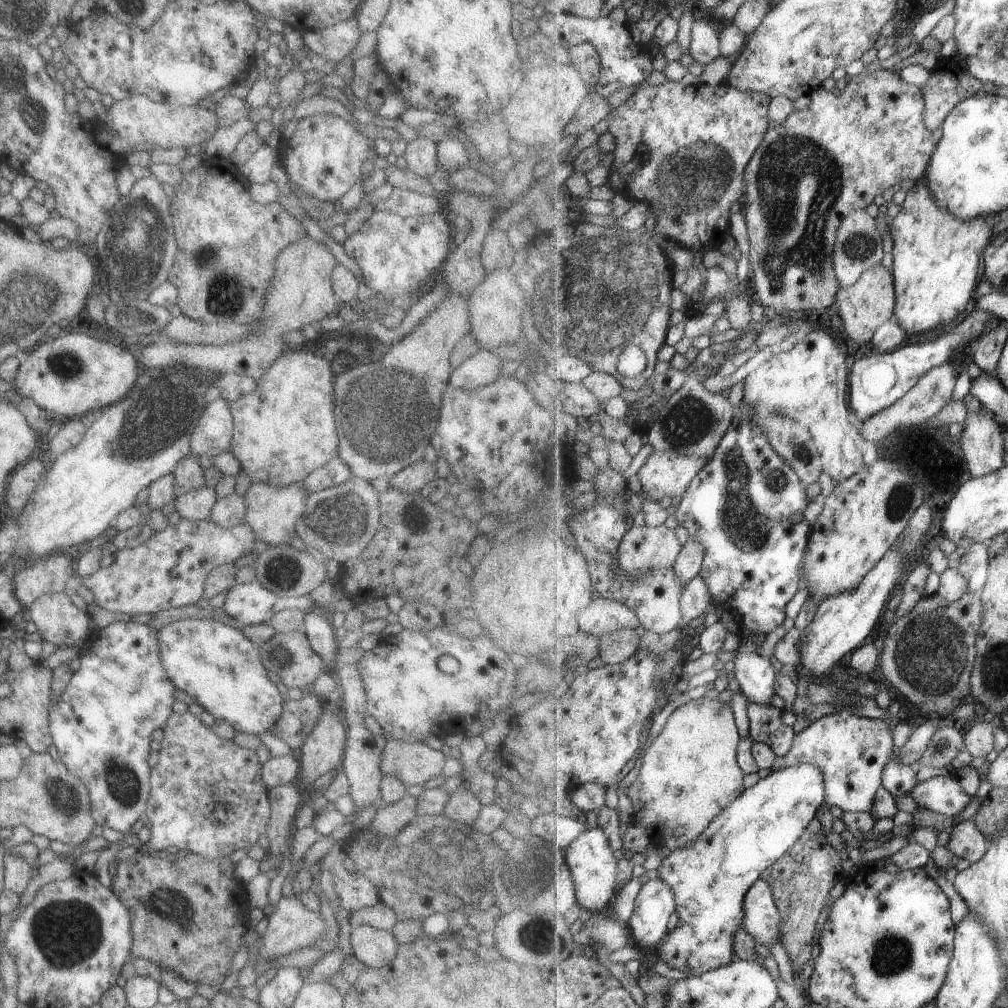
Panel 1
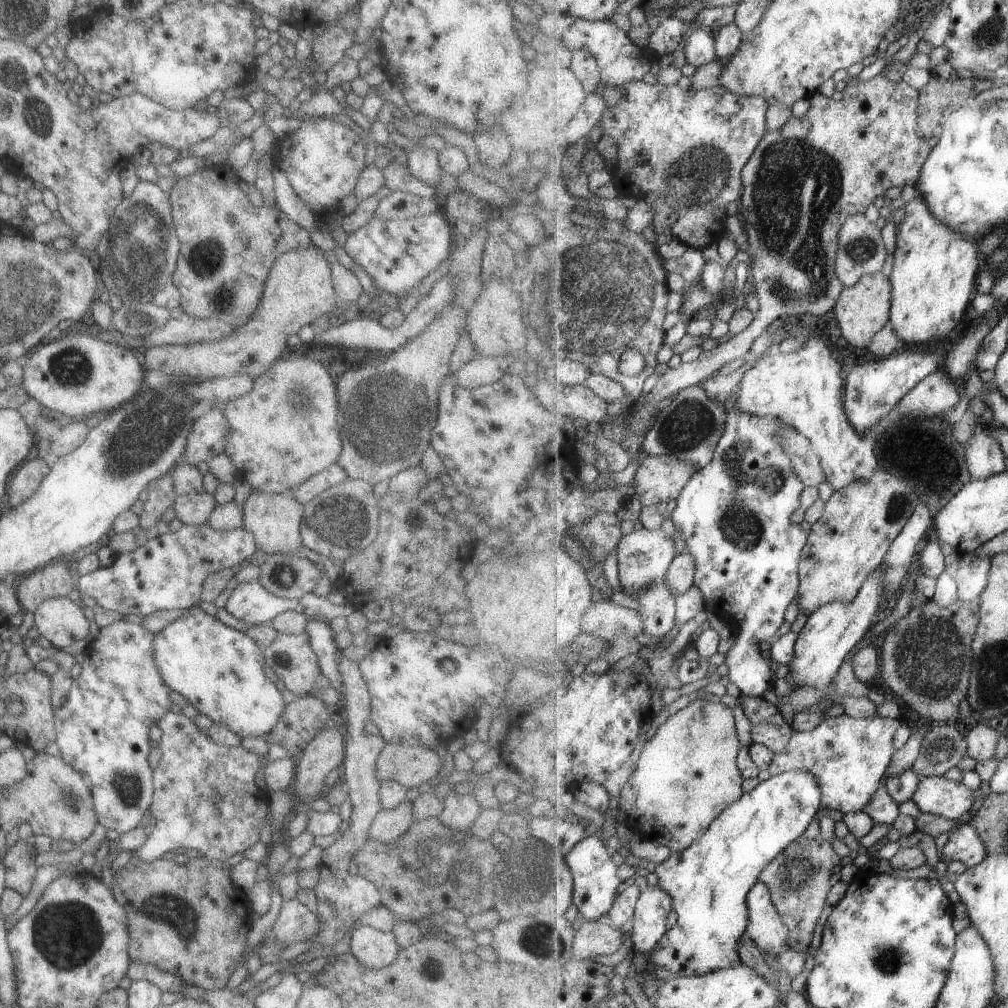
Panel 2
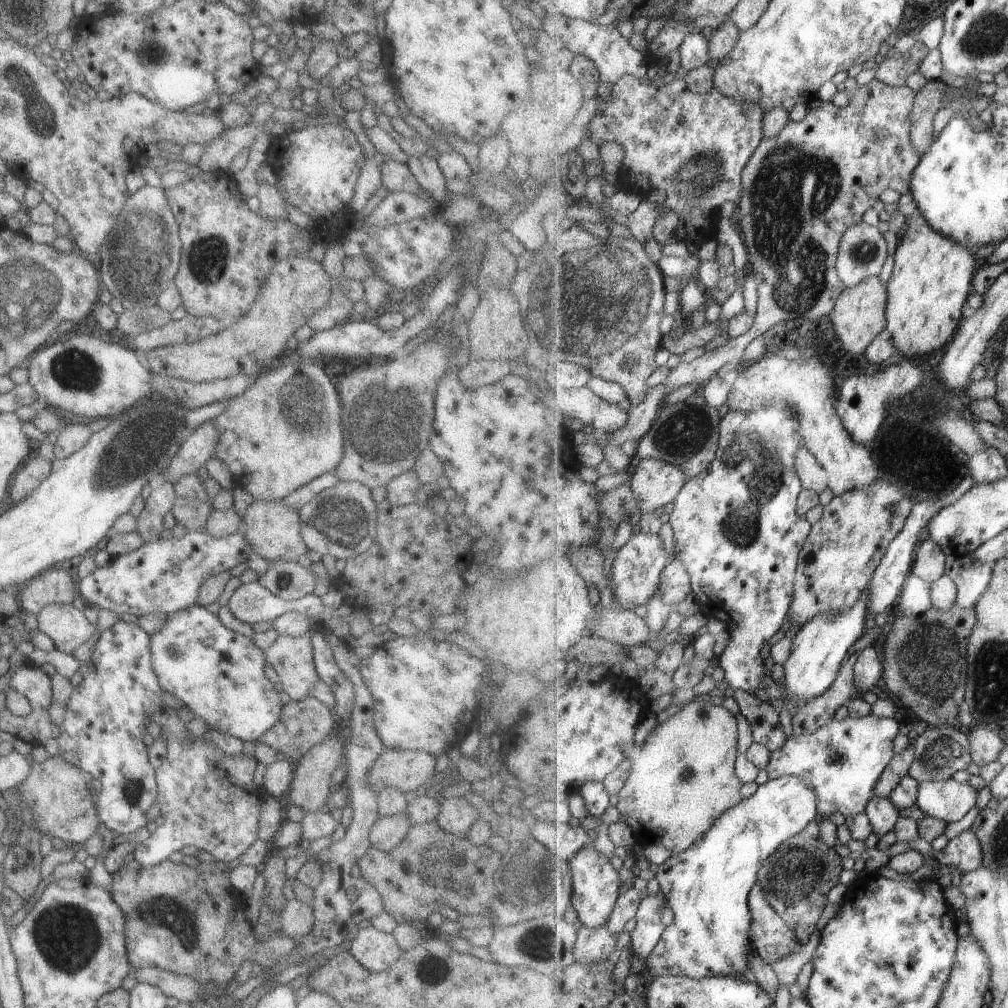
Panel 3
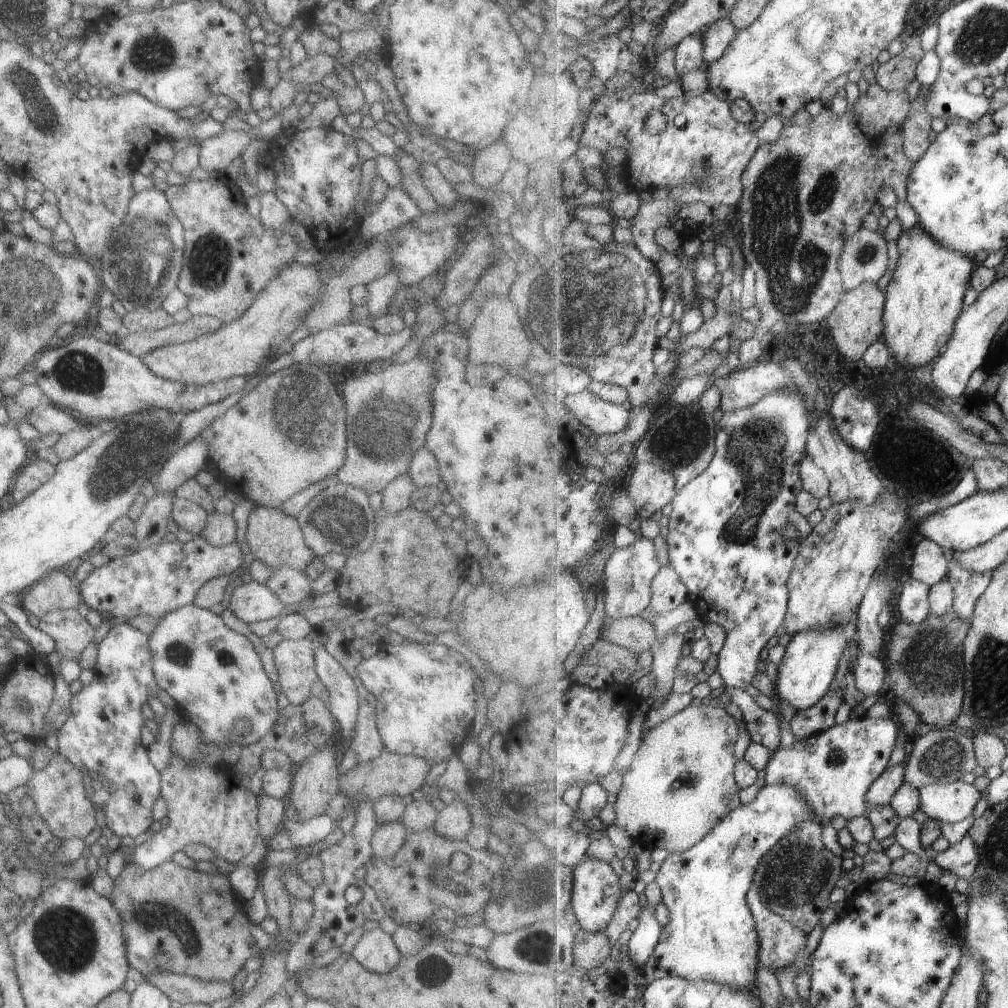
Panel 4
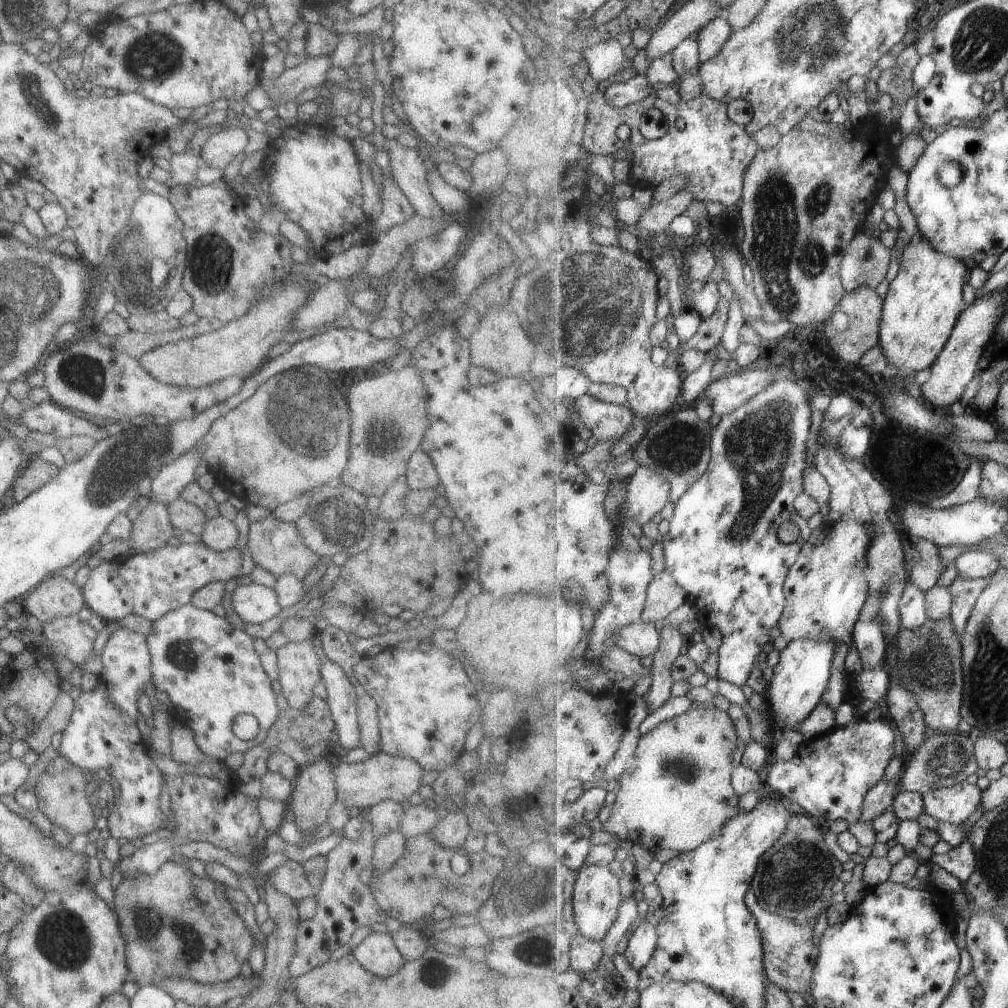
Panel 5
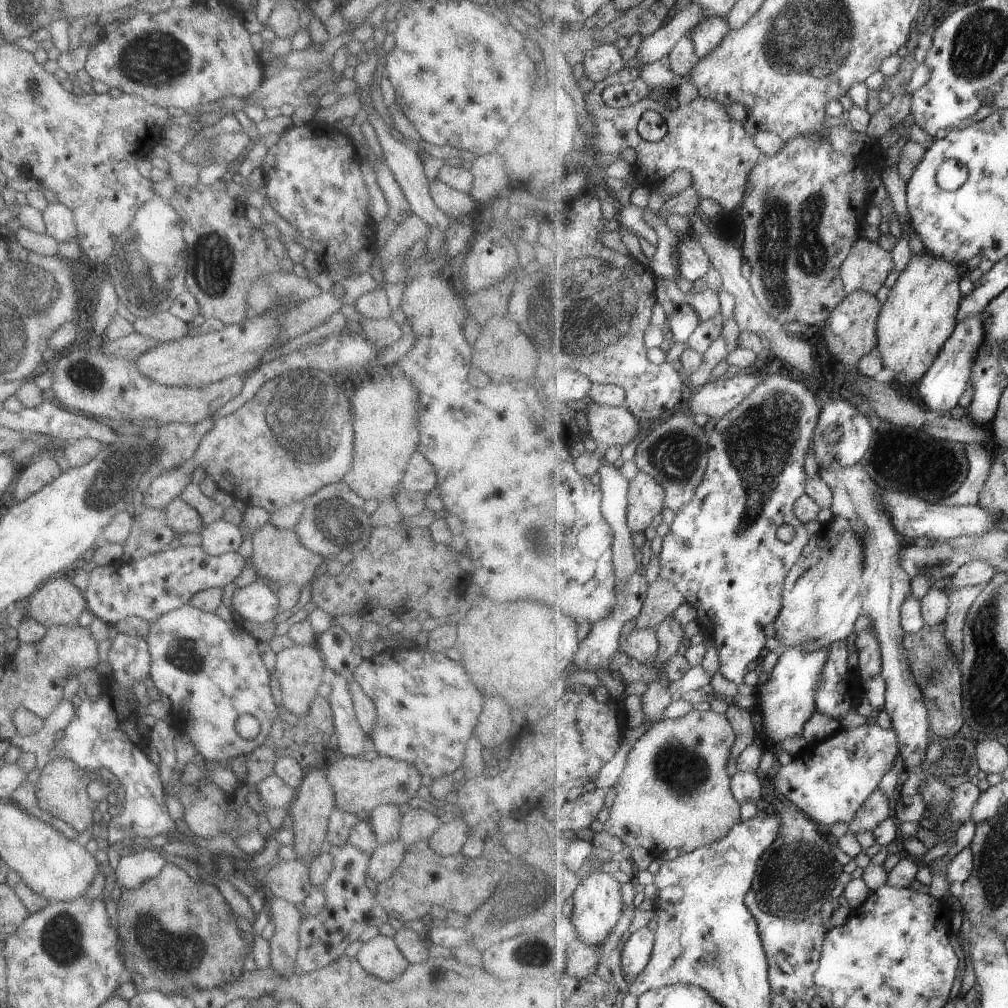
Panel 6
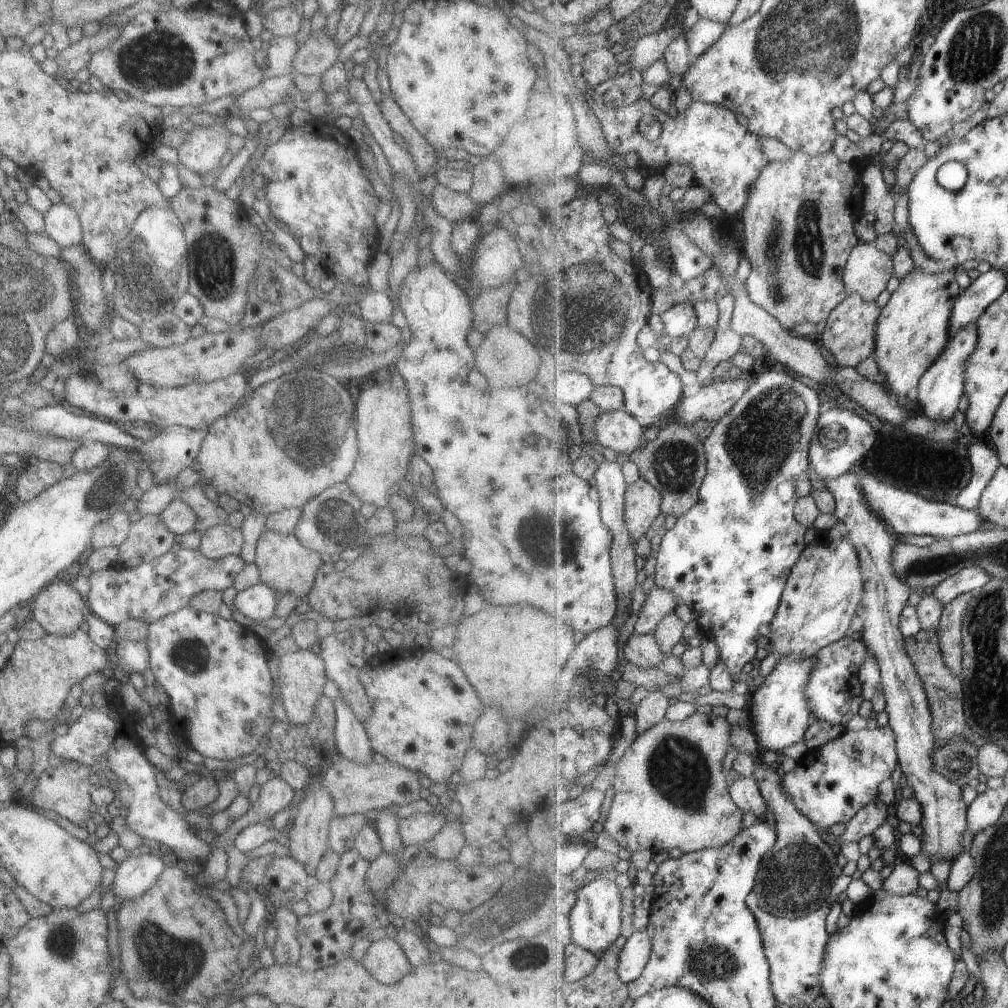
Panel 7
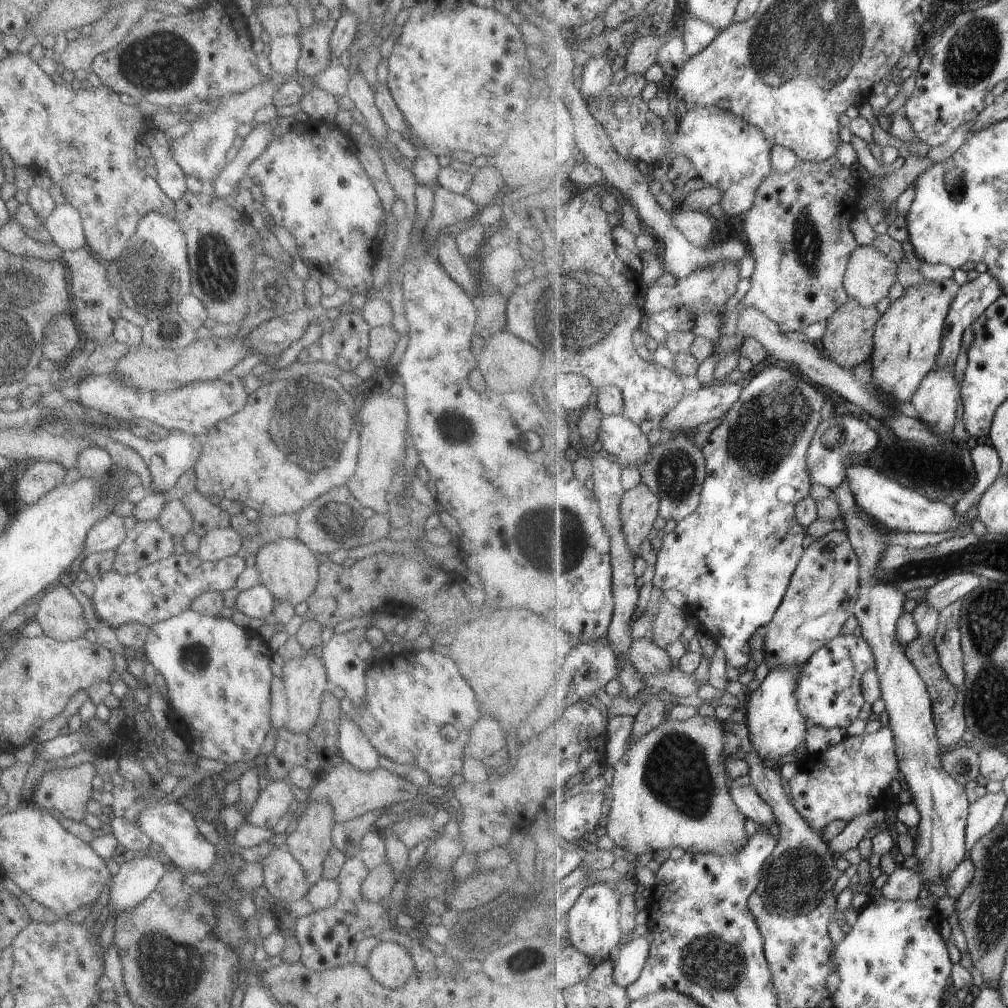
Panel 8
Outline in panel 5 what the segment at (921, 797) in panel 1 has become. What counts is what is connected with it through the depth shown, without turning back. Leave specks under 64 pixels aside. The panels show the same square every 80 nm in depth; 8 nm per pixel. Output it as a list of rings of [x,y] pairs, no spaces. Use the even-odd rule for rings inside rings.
[[[965,781],[952,787],[934,787],[924,795],[925,810],[938,821],[963,825],[963,822],[982,804],[983,792]]]

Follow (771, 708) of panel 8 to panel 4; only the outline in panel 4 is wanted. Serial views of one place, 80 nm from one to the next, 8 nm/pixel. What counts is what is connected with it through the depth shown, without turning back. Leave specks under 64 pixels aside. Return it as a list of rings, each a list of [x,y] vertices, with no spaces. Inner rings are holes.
[[[858,614],[842,627],[825,631],[809,629],[797,633],[786,646],[783,662],[778,665],[778,675],[774,681],[775,695],[788,702],[797,712],[815,706],[832,688],[835,687],[837,666],[843,654],[854,648],[857,634]]]

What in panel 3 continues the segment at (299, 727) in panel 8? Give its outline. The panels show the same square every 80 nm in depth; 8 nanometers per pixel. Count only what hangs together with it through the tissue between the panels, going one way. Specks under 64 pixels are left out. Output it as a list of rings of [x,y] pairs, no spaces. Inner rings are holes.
[[[309,632],[298,637],[279,635],[262,653],[265,664],[275,670],[281,690],[291,701],[311,695],[313,684],[319,680],[312,661]]]

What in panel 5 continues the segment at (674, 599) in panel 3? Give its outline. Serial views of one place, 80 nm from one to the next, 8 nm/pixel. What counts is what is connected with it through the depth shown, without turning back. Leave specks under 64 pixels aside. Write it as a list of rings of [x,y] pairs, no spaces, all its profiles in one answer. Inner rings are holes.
[[[662,570],[648,586],[648,599],[642,614],[643,623],[653,623],[667,618],[673,610],[687,602],[685,589],[671,573]]]

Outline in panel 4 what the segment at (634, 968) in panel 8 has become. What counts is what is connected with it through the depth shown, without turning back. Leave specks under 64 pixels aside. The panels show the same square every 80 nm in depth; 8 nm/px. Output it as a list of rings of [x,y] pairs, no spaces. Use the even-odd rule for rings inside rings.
[[[649,906],[643,908],[639,925],[627,944],[628,956],[638,971],[649,962],[663,932],[663,927],[657,922],[653,909]]]

